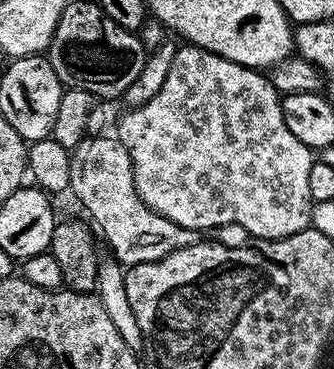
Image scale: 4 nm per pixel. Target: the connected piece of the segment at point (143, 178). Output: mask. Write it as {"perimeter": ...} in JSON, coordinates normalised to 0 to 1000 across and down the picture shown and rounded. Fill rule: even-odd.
{"perimeter":[[[554,122],[545,130],[545,138],[542,130],[521,136],[512,187],[500,198],[500,220],[488,220],[488,241],[476,241],[476,252],[464,252],[452,274],[386,295],[386,304],[350,333],[344,374],[368,393],[386,434],[398,442],[398,488],[410,537],[425,539],[464,577],[509,593],[524,612],[554,615],[563,626],[593,631],[635,629],[638,618],[656,610],[728,610],[728,621],[740,621],[740,631],[760,650],[802,653],[844,648],[919,621],[931,612],[943,553],[922,499],[943,420],[919,393],[907,393],[907,382],[895,382],[895,371],[883,371],[883,360],[871,360],[871,350],[859,350],[859,328],[847,328],[841,293],[844,260],[778,190],[731,182],[704,165],[680,165],[647,149],[641,138],[611,138],[602,127]]]}

